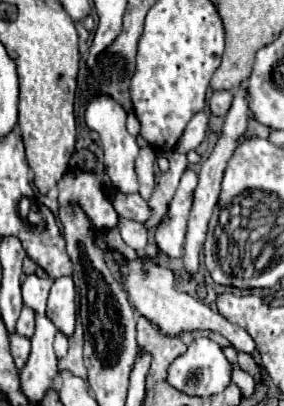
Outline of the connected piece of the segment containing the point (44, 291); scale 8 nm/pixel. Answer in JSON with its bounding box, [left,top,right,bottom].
[22,275,52,313]

